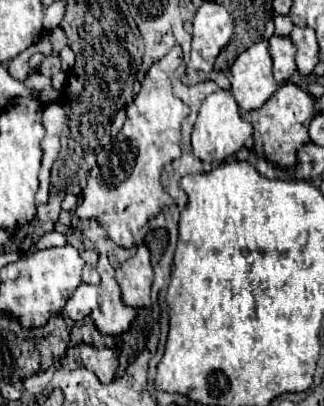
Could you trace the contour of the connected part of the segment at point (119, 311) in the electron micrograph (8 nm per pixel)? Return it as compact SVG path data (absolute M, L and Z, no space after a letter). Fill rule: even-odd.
M105 255L99 257L99 275L101 275L101 305L99 311L93 313L93 321L97 329L105 335L121 335L129 329L135 319L135 309L127 307L121 301L121 291L115 281L115 269L111 267Z

